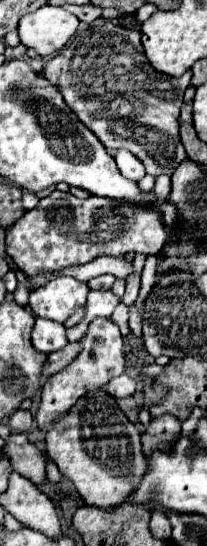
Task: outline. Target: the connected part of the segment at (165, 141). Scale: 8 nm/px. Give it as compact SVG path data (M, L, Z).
M105 21L103 25L89 25L79 33L79 39L73 45L43 67L43 73L45 79L61 91L65 103L79 117L79 121L87 125L107 149L125 149L133 153L145 165L147 175L173 175L179 163L187 161L185 147L179 139L179 111L185 89L191 81L191 71L181 77L167 77L155 71L143 53L141 33L135 27L121 27L111 21Z

